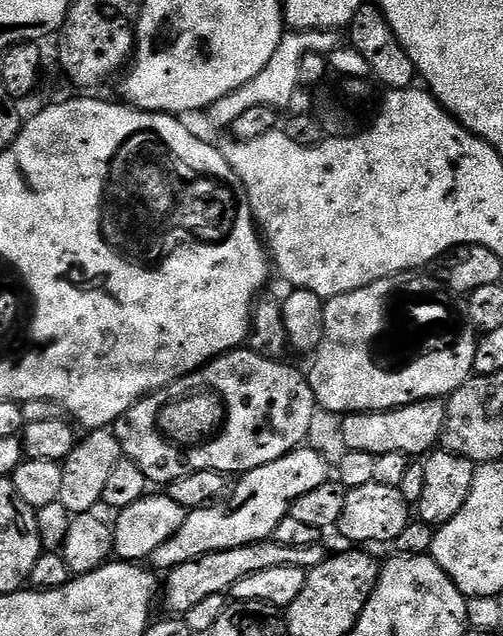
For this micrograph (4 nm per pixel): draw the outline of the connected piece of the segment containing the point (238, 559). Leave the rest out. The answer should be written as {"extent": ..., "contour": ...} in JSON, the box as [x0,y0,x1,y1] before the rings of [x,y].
{"extent":[160,540,328,616],"contour":[[[273,540],[265,542],[253,542],[244,544],[240,548],[228,548],[224,552],[212,552],[192,560],[188,564],[180,564],[175,570],[169,571],[164,578],[164,589],[160,594],[160,602],[167,606],[169,613],[174,616],[184,616],[195,604],[201,604],[206,597],[216,596],[217,594],[226,594],[244,576],[252,576],[256,572],[264,572],[264,568],[280,568],[281,566],[301,566],[303,568],[313,568],[326,561],[328,551],[325,545],[305,546],[304,548],[288,548],[284,544]]]}

